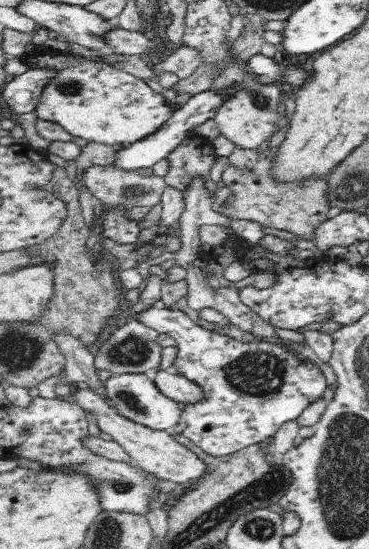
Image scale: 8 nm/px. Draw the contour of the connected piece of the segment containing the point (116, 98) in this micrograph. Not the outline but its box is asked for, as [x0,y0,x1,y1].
[23,45,174,148]

